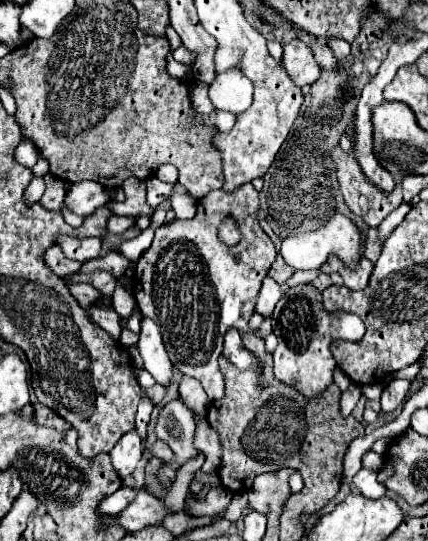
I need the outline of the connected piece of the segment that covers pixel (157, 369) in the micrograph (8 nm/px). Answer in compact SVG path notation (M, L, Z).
M143 318L141 322L141 334L139 334L139 352L143 358L145 370L153 376L157 384L163 388L169 388L173 382L173 364L165 352L163 338L159 326L151 318Z

